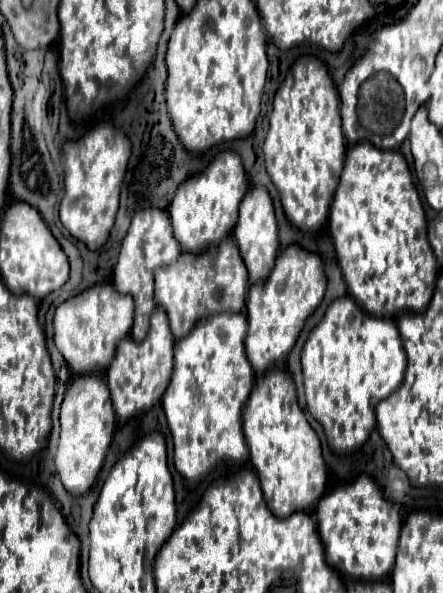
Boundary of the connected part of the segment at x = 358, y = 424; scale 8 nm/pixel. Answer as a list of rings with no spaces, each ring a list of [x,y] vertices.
[[[340,297],[328,309],[324,319],[312,329],[308,341],[302,349],[302,373],[304,373],[304,387],[306,387],[306,403],[310,415],[324,427],[328,447],[334,453],[350,455],[366,439],[370,437],[372,429],[376,427],[376,405],[386,395],[394,393],[400,387],[404,373],[406,373],[406,351],[402,351],[402,341],[398,335],[398,327],[390,319],[374,319],[366,315],[354,299]]]

